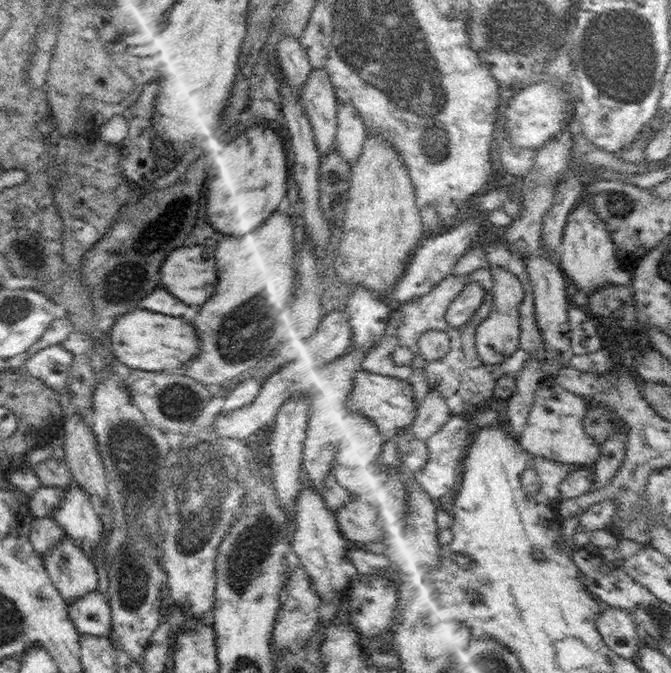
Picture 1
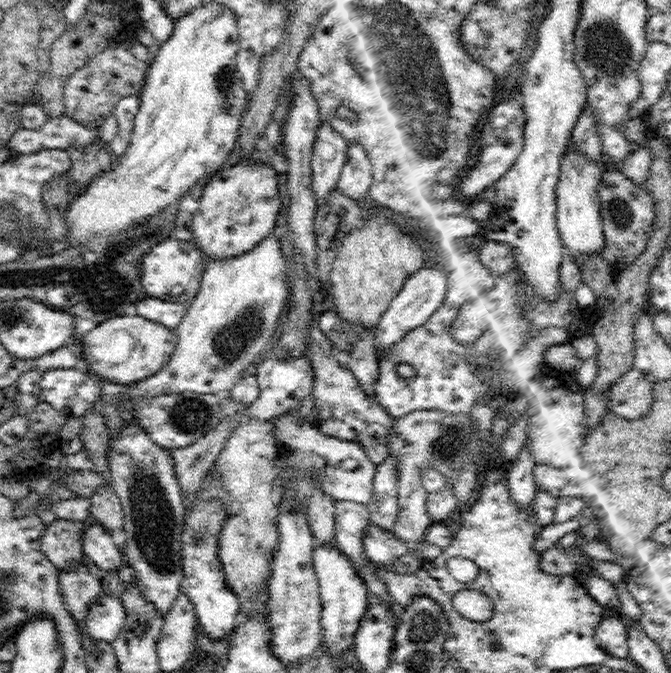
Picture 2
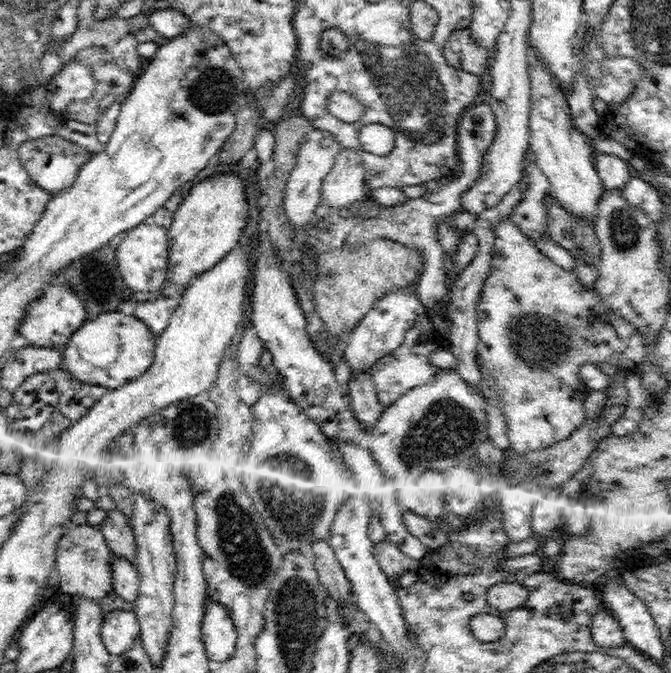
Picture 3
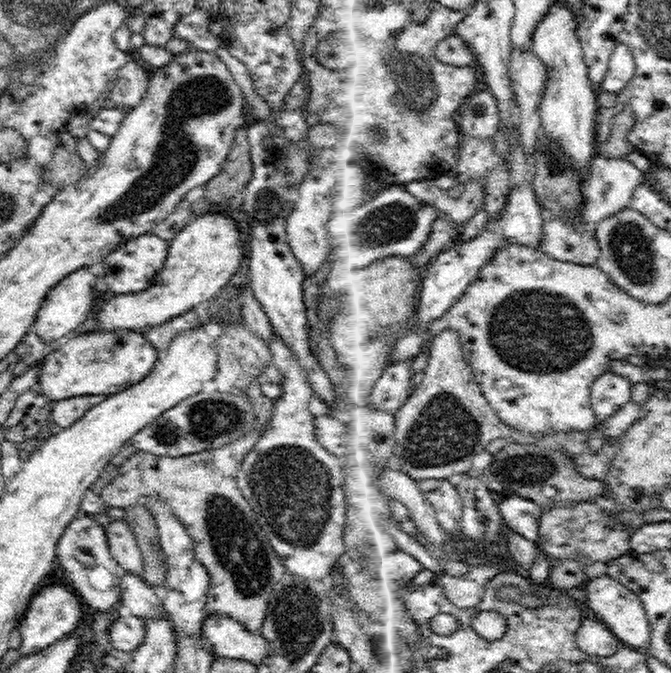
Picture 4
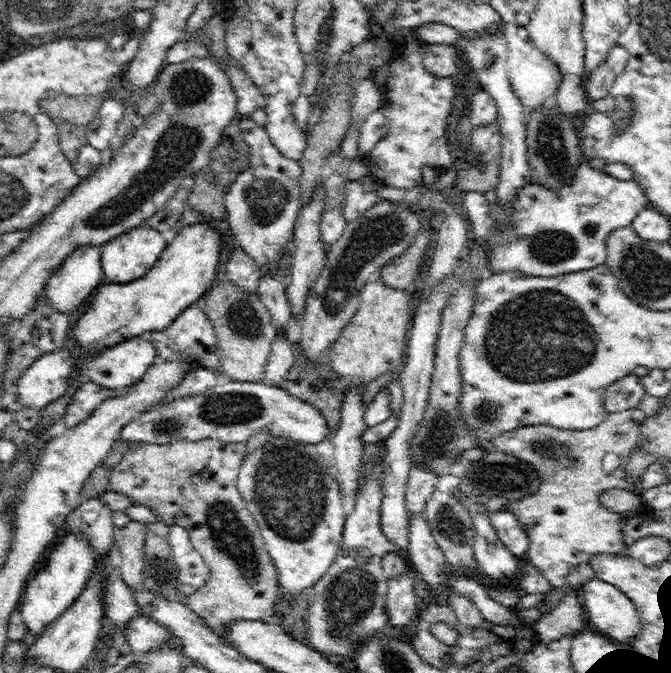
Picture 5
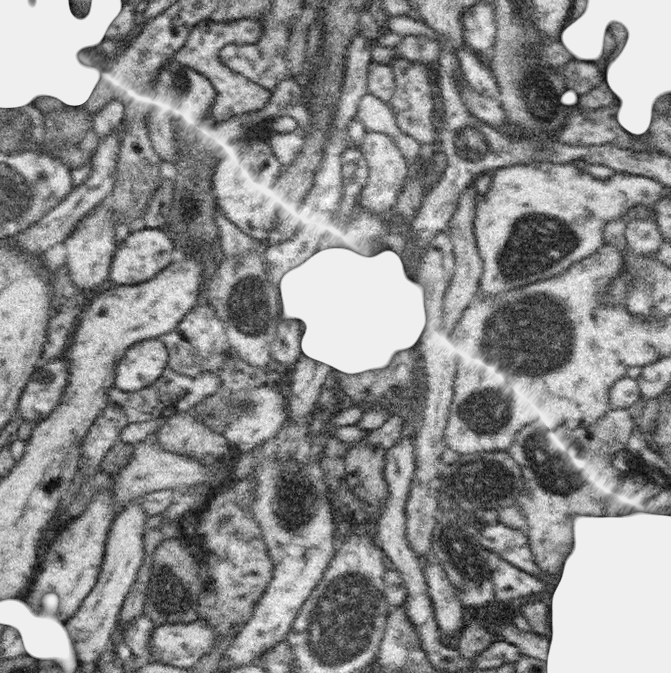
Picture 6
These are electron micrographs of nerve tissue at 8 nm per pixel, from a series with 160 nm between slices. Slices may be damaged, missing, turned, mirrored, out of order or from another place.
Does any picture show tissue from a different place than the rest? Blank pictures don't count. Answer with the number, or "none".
none

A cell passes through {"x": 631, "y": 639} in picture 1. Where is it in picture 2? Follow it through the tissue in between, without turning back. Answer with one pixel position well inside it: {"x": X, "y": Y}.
{"x": 611, "y": 634}

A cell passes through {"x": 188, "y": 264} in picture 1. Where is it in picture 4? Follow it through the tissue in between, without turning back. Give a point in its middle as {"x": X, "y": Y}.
{"x": 130, "y": 269}

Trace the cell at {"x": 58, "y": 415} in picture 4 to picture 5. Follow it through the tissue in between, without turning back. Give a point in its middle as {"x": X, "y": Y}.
{"x": 90, "y": 395}

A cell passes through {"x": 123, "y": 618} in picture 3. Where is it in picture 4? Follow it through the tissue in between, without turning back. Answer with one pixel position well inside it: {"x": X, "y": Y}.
{"x": 125, "y": 635}

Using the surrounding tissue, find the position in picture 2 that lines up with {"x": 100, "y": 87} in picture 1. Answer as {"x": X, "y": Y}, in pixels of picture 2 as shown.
{"x": 99, "y": 92}

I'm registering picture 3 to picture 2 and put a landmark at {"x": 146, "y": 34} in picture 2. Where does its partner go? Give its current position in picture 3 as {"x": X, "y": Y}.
{"x": 141, "y": 30}

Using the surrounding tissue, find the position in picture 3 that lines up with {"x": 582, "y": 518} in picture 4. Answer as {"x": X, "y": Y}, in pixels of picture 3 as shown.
{"x": 585, "y": 524}

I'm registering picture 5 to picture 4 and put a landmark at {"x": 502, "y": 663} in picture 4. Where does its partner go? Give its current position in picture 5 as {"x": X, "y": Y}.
{"x": 502, "y": 670}

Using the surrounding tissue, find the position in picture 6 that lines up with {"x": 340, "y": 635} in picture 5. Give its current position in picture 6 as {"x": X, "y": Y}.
{"x": 339, "y": 643}

